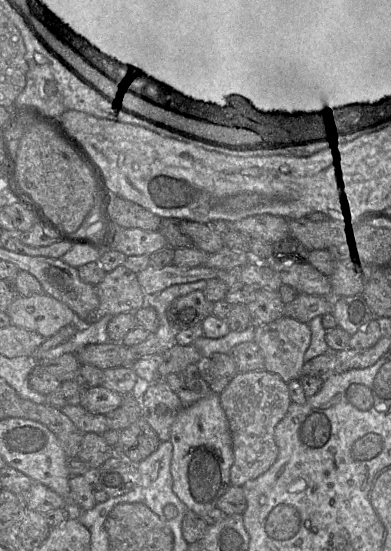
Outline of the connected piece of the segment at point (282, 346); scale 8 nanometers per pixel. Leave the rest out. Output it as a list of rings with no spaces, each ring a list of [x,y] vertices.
[[[283,316],[272,323],[254,327],[254,342],[262,351],[264,369],[279,375],[286,383],[290,383],[293,380],[300,380],[302,368],[305,363],[304,355],[311,343],[311,329],[308,323]]]

